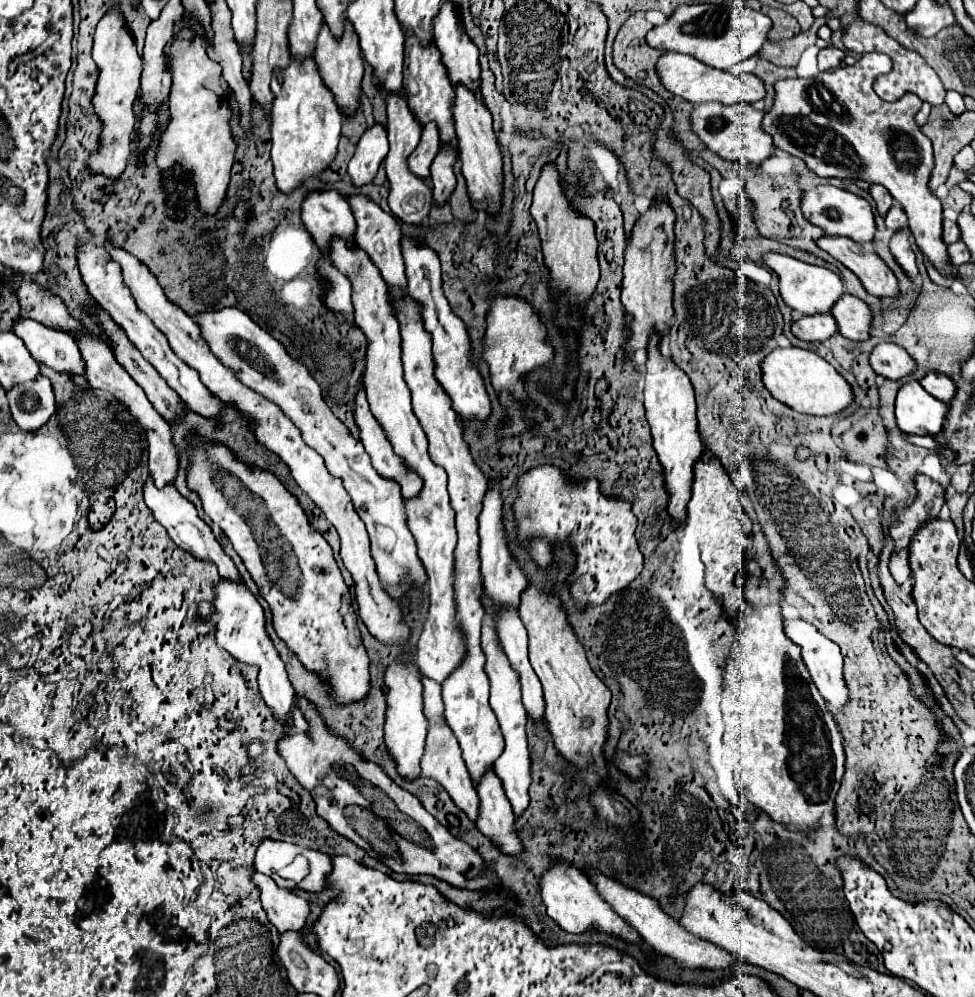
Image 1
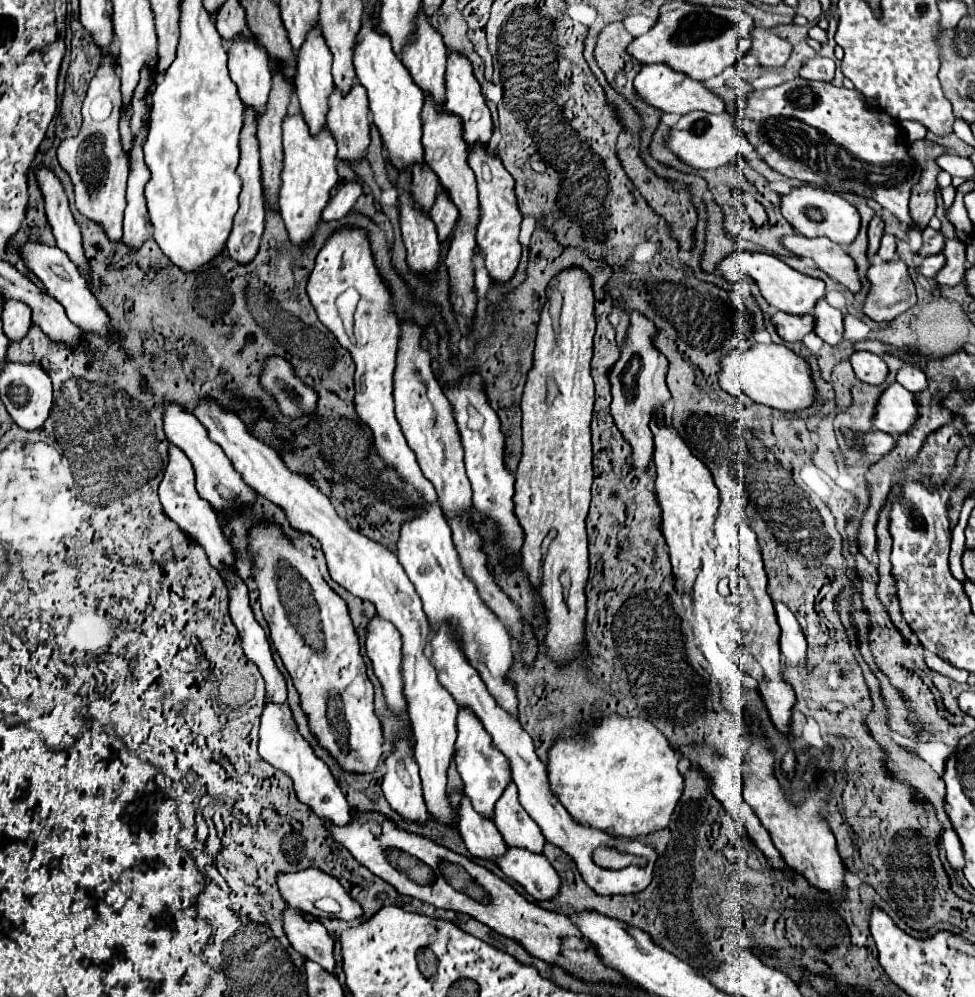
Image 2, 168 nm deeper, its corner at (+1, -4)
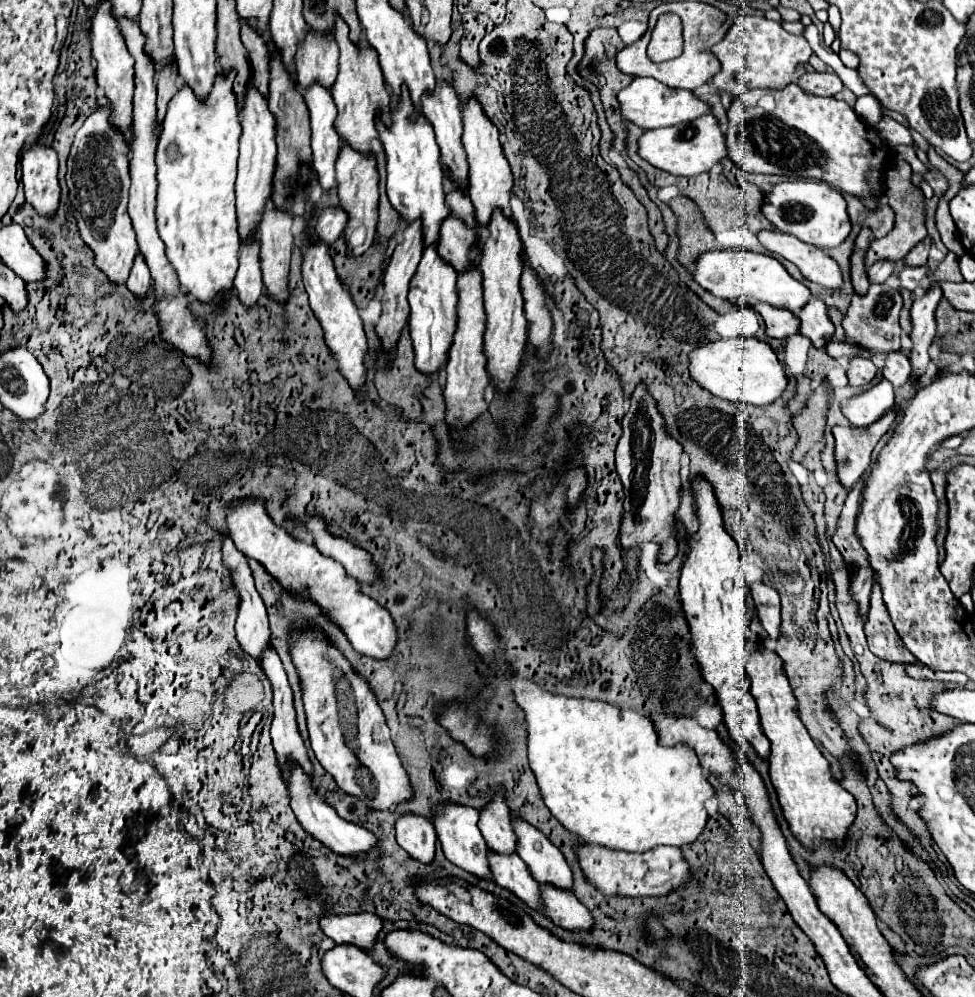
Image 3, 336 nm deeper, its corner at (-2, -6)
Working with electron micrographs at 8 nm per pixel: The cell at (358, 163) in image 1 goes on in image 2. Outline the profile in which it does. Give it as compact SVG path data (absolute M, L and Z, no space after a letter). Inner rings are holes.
M348 181L344 183L336 197L330 201L330 205L322 211L322 219L326 221L334 221L334 219L342 219L358 201L358 197L362 195L362 183L360 181Z

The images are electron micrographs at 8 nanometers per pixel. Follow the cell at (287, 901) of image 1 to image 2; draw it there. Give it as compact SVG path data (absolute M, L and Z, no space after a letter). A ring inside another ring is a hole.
M286 905L286 909L280 915L282 915L284 933L292 943L292 947L306 959L312 959L318 965L322 965L326 971L334 973L336 965L332 957L334 939L328 935L324 925L318 919L308 921L300 909L294 909L290 905Z

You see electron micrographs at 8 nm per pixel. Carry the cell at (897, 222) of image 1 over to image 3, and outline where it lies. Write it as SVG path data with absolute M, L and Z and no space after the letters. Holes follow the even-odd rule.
M875 263L873 267L867 269L867 279L869 283L885 283L891 273L893 273L893 263Z

